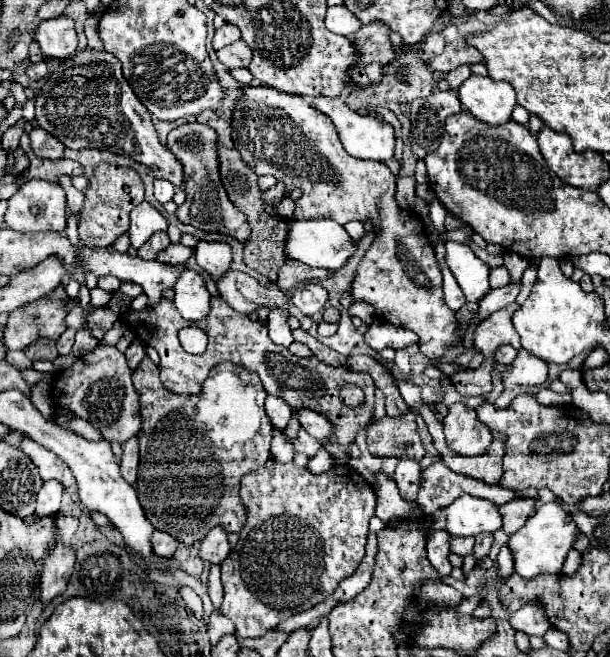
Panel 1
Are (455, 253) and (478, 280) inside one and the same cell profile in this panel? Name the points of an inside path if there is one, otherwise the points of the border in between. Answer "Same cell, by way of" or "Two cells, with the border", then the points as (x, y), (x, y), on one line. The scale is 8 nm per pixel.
Same cell, by way of (466, 267)

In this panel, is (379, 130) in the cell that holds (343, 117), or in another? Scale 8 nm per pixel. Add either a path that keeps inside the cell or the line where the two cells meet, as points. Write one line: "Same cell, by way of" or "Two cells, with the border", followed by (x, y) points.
Same cell, by way of (361, 126)

